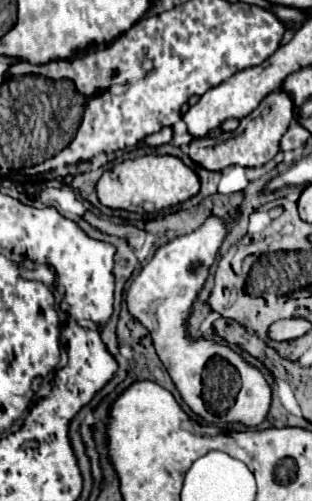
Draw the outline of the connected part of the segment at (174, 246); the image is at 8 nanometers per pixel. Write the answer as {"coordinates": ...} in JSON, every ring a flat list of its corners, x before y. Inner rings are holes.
{"coordinates":[[211,215,193,233,161,245,153,259,131,283,127,291,127,309,151,331,159,359,169,371,181,399,195,415,215,427,227,423,257,427,267,417,271,405,271,387,267,385,261,371,245,363,227,345,205,339,189,339,185,335,185,319,189,315,191,303,201,291,209,275,209,267,213,265,227,233,229,229,225,219],[209,369,211,377,207,379]]}

